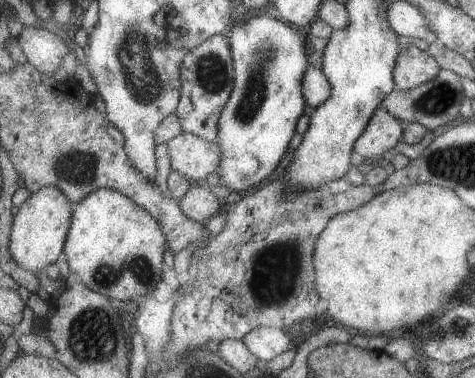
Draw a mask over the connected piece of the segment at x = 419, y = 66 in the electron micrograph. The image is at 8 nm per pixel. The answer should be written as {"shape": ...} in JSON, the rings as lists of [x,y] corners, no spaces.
{"shape":[[[413,44],[404,47],[394,70],[396,89],[411,90],[421,86],[424,82],[433,80],[441,69],[440,62],[428,51],[420,50]]]}

